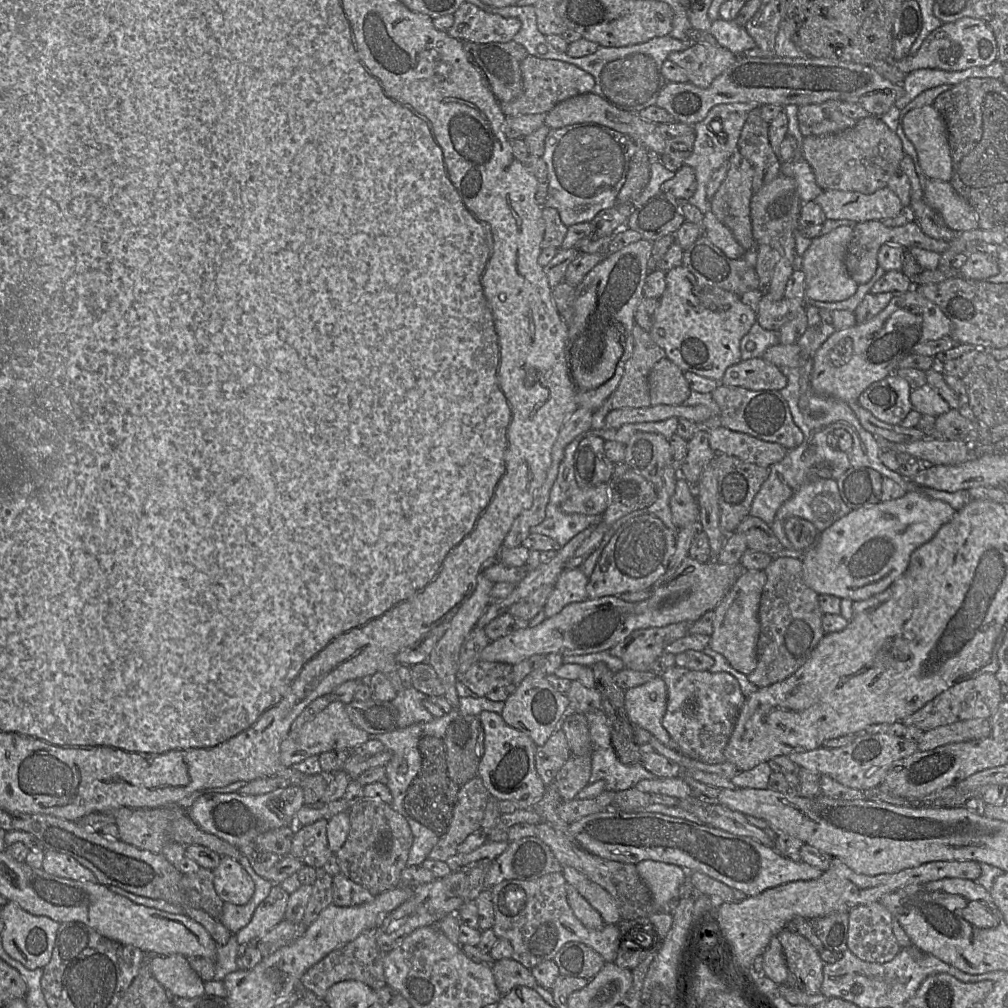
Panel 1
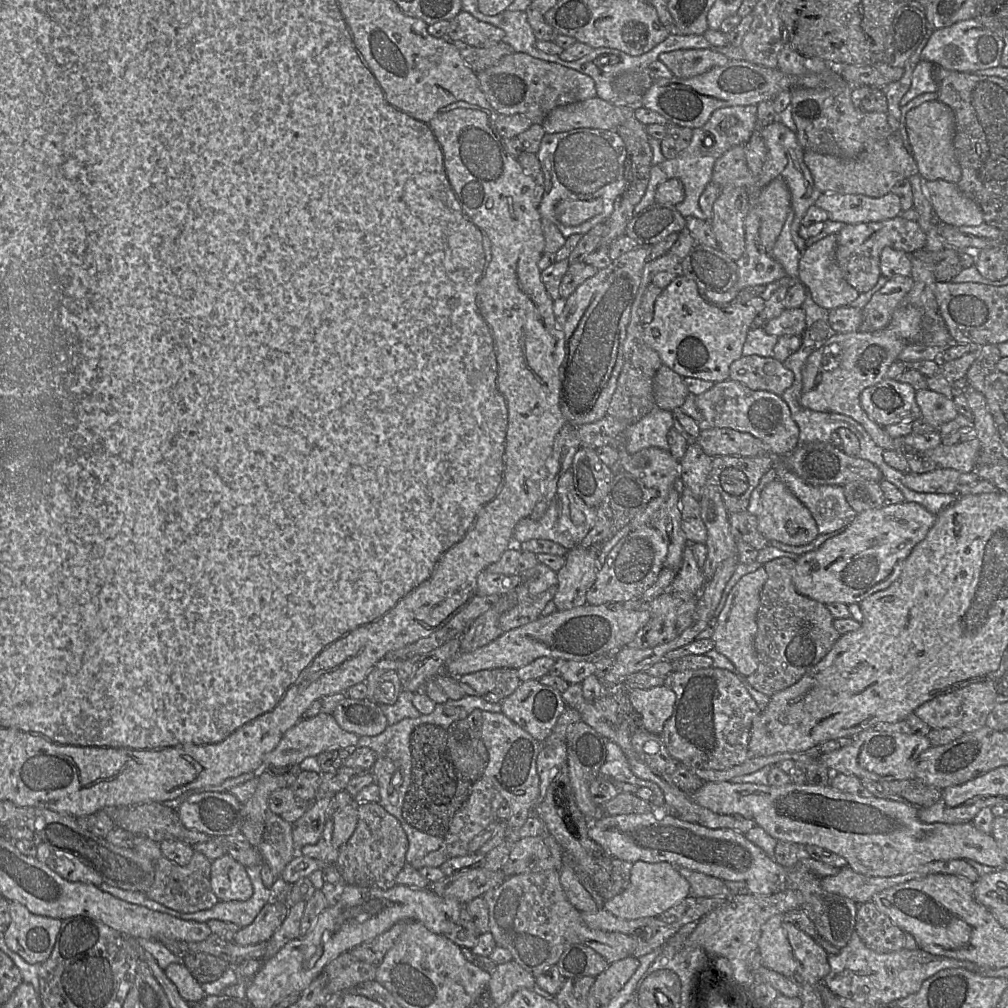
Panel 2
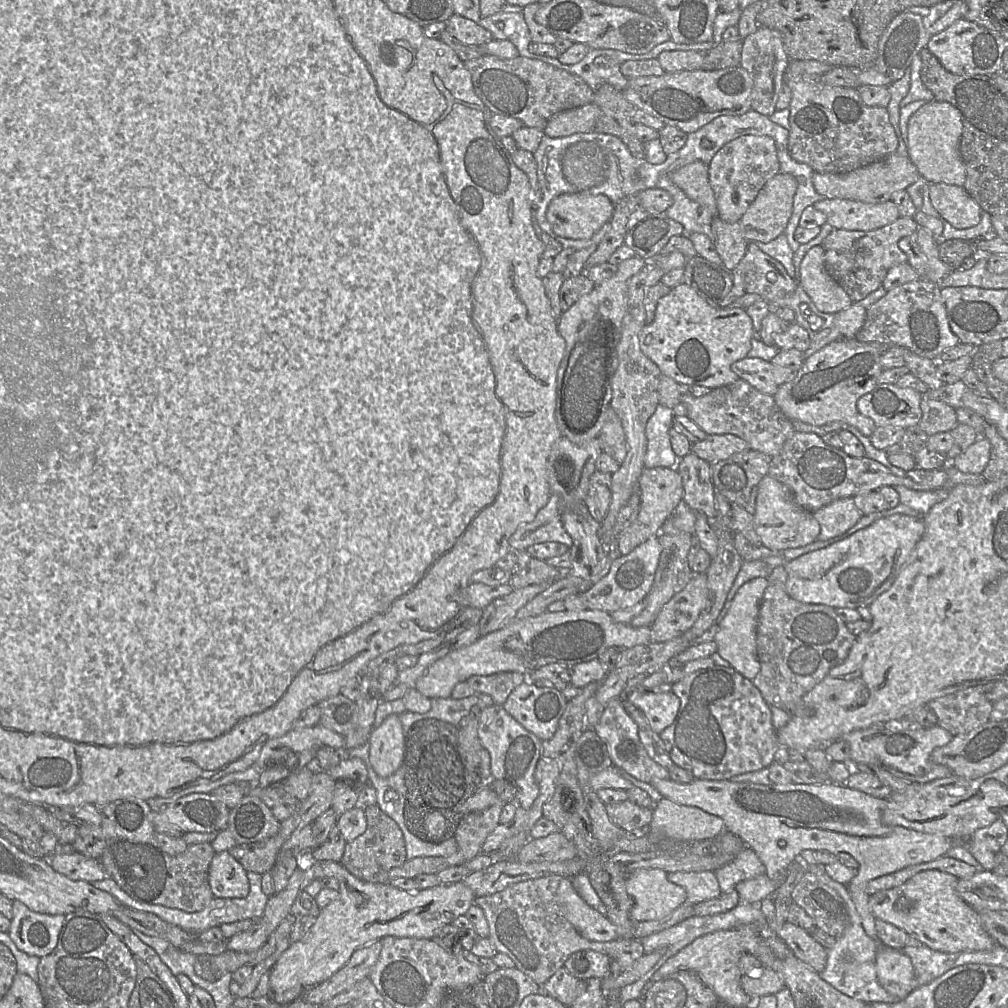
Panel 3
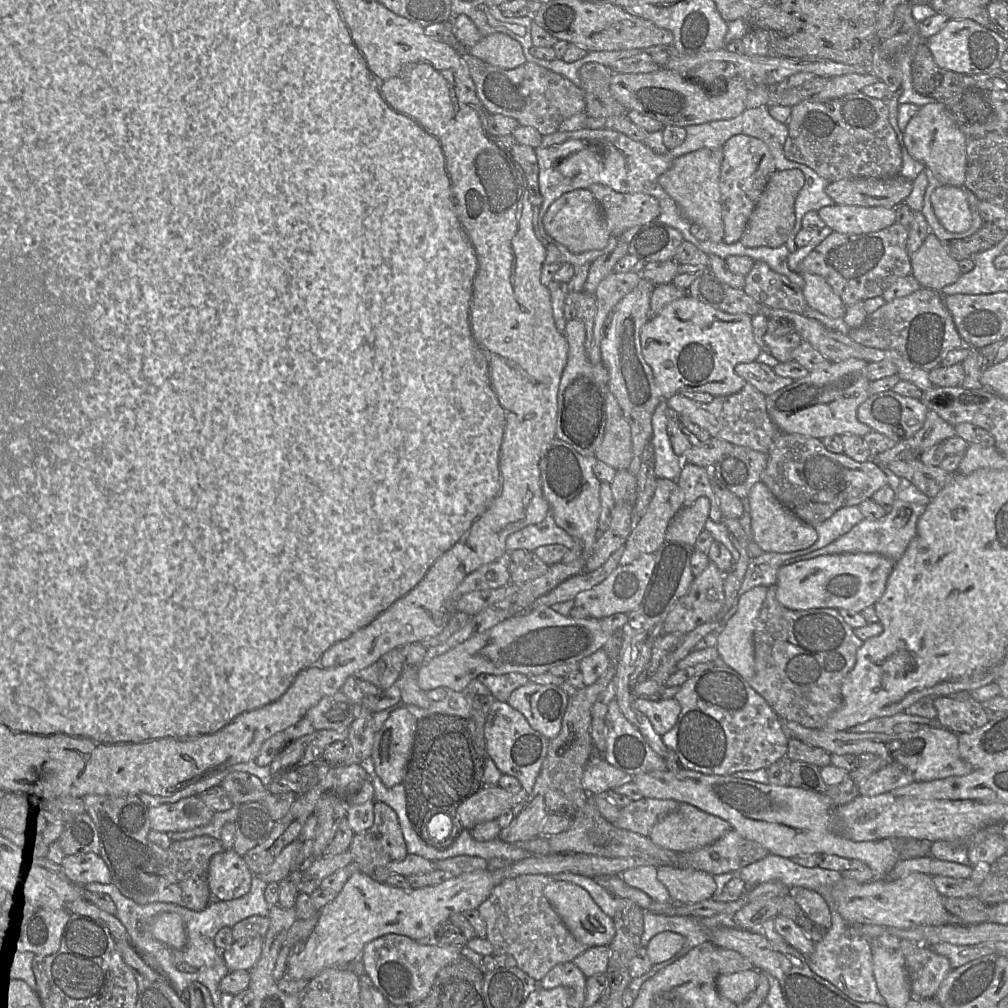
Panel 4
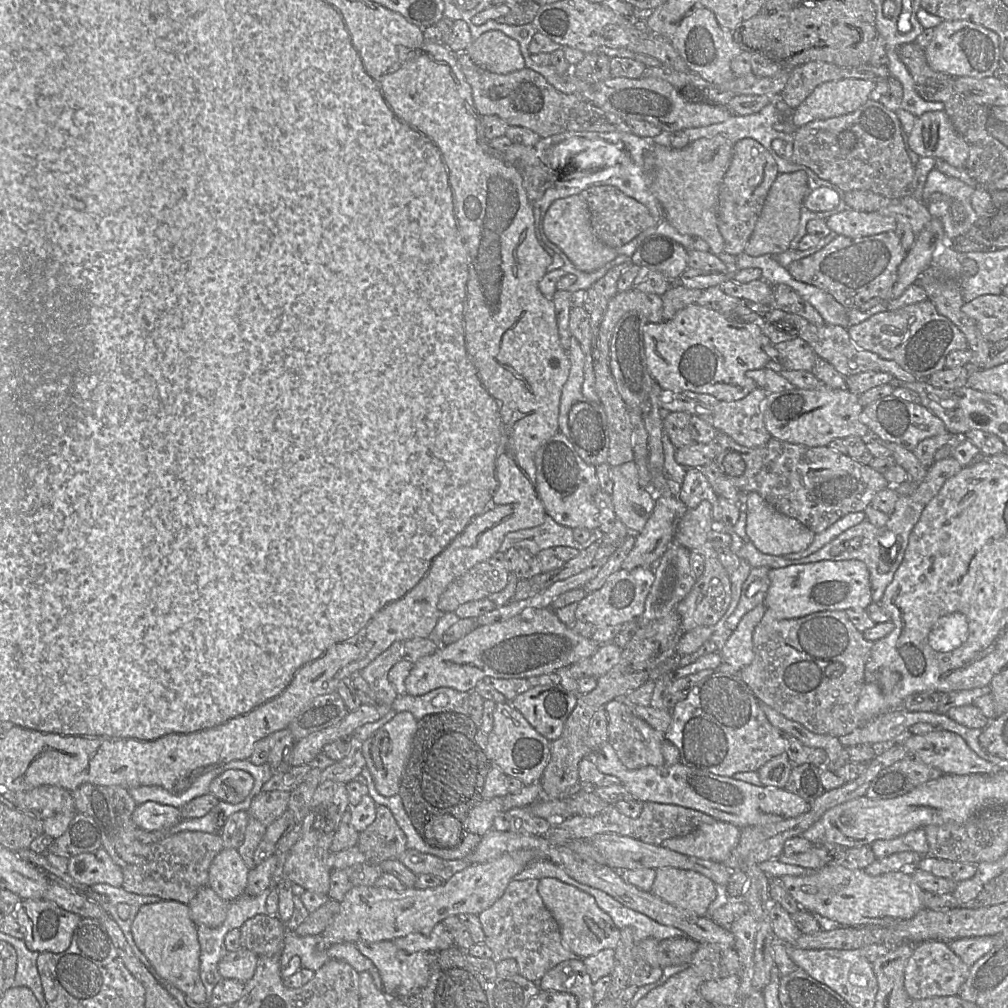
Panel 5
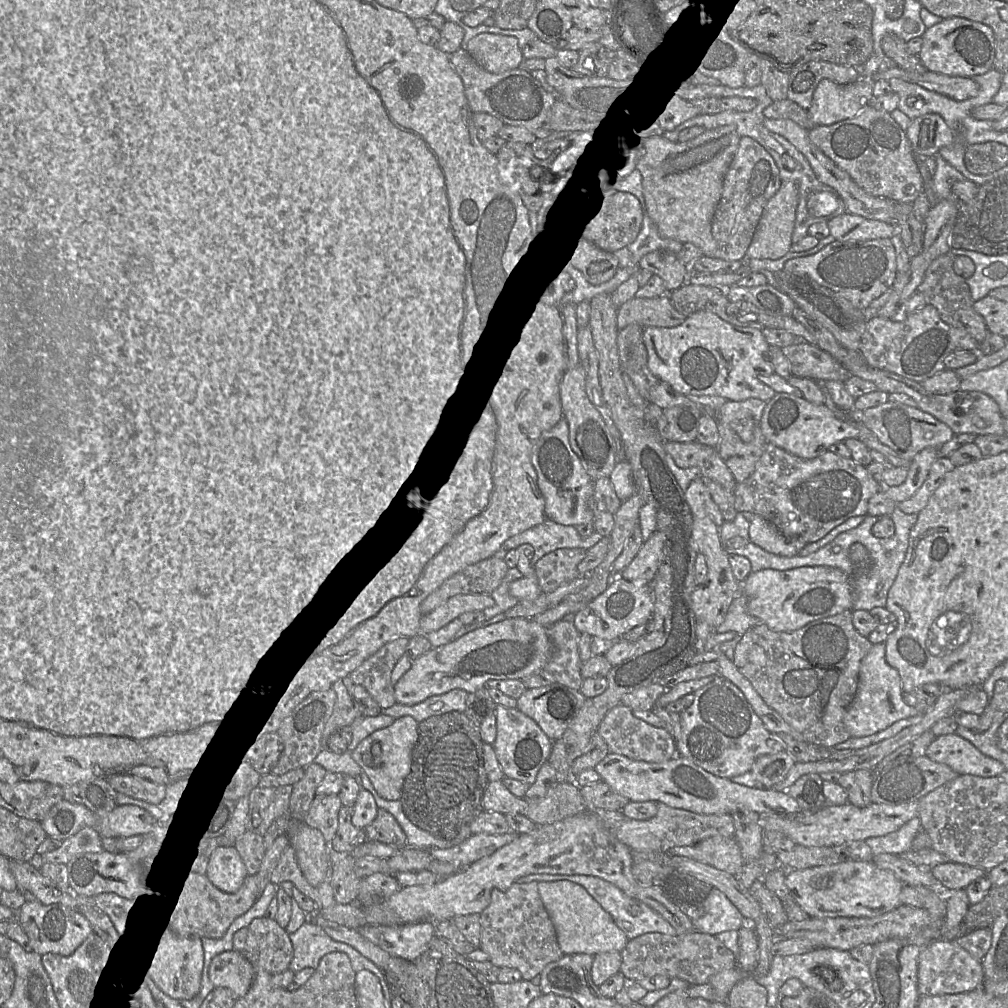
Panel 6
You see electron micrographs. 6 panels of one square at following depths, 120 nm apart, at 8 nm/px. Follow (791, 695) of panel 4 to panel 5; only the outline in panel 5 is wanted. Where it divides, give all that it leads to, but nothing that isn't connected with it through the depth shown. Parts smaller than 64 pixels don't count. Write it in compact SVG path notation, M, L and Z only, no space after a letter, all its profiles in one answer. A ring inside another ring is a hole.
M766 609L762 619L757 624L753 632L753 661L748 666L740 670L739 676L759 701L771 707L784 717L800 723L813 733L840 737L851 733L857 727L861 726L861 718L856 711L856 704L865 683L864 669L866 662L869 659L873 643L874 642L867 641L863 637L862 632L855 628L855 626L849 621L844 610L820 611L800 618L778 620L770 614L768 609Z

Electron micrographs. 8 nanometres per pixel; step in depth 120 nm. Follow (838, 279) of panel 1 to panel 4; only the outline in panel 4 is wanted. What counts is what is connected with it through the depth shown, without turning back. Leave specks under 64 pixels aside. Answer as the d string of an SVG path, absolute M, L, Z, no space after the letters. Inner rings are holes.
M802 273L802 277L805 281L802 293L810 308L830 318L844 317L847 306L824 278L811 273Z

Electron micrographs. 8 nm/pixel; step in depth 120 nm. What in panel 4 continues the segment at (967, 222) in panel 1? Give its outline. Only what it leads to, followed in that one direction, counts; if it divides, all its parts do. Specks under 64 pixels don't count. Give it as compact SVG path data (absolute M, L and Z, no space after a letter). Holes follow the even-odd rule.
M942 185L934 190L931 203L936 217L949 232L962 233L972 224L967 196L962 188Z

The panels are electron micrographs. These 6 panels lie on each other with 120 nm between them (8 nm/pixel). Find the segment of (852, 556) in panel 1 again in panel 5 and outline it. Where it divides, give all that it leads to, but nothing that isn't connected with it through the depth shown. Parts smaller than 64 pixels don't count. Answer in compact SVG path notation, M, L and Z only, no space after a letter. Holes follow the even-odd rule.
M821 560L808 564L794 564L770 569L770 581L764 606L778 619L793 619L820 611L864 611L872 603L870 574L860 560Z

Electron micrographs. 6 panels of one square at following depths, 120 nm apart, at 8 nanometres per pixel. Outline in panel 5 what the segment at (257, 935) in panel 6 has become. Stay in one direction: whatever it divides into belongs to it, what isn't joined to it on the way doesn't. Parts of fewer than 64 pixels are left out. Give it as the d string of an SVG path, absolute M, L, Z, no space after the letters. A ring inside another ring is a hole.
M258 914L240 928L241 948L260 956L281 956L285 947L286 923L278 916Z

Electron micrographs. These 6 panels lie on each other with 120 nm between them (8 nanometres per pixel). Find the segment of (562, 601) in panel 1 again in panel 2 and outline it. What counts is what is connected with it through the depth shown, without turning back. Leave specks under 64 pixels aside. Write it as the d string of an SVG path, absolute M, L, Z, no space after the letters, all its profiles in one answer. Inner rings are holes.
M577 545L568 550L564 566L557 571L557 592L553 598L558 611L587 604L586 593L594 584L599 570L593 549Z

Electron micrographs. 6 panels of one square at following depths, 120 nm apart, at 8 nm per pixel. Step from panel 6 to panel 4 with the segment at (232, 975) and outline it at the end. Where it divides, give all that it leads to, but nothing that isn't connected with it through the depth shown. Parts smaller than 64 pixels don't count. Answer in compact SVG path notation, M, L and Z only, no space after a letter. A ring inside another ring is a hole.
M245 937L234 941L222 951L228 970L250 971L260 959L263 942L263 937Z

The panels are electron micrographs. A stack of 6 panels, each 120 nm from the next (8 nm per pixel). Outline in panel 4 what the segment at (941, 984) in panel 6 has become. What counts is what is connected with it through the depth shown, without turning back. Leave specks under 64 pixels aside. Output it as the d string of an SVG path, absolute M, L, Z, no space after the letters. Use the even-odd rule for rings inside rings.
M922 944L906 957L906 968L914 998L934 999L941 983L952 971L947 957Z

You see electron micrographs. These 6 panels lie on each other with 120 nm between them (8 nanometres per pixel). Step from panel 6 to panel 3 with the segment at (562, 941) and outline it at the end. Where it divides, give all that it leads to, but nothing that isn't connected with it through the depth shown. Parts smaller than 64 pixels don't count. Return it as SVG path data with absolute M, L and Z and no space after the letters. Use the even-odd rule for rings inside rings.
M562 878L560 881L557 888L557 902L565 918L584 938L596 942L618 939L614 924L581 898L570 878Z

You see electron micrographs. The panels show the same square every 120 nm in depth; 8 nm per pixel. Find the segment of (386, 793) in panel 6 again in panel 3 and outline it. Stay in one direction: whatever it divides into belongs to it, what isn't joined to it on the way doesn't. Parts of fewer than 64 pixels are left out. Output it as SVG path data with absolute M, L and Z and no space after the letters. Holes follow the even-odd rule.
M389 715L369 737L370 763L376 774L386 778L401 766L405 756L405 736L399 715Z

